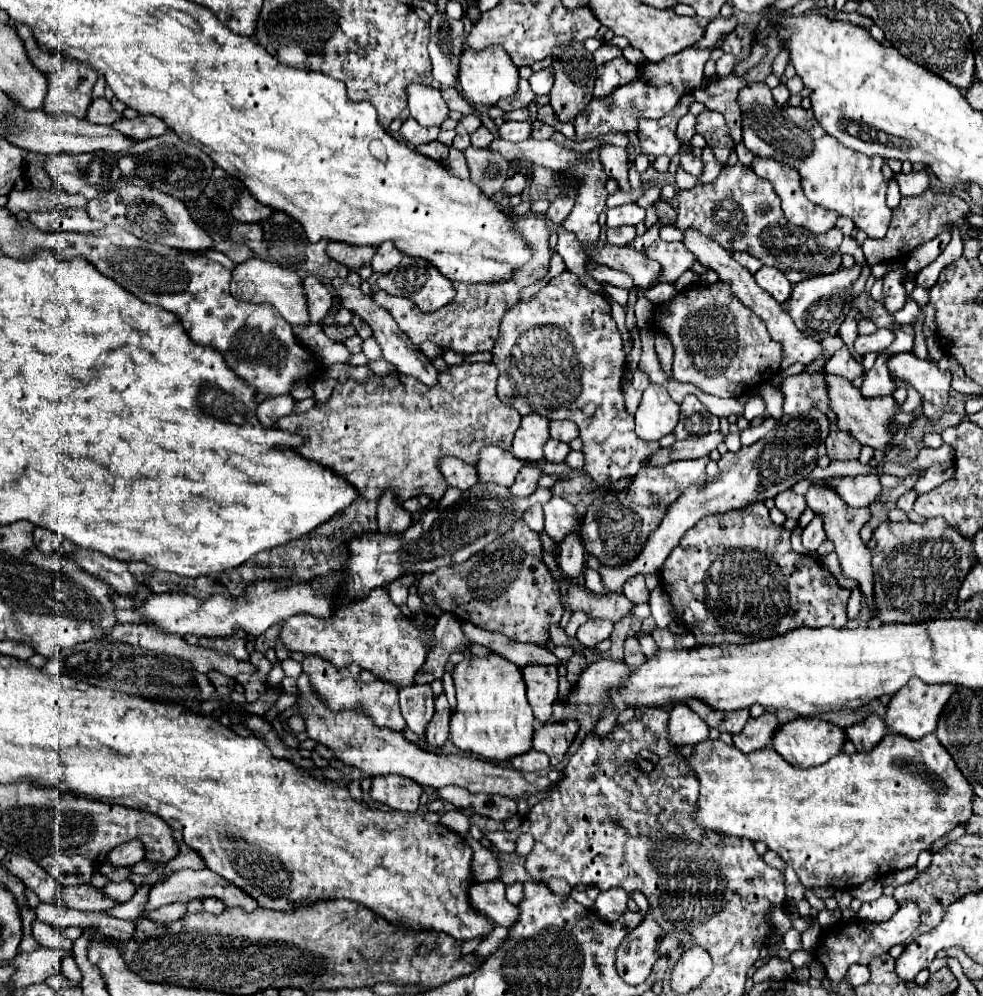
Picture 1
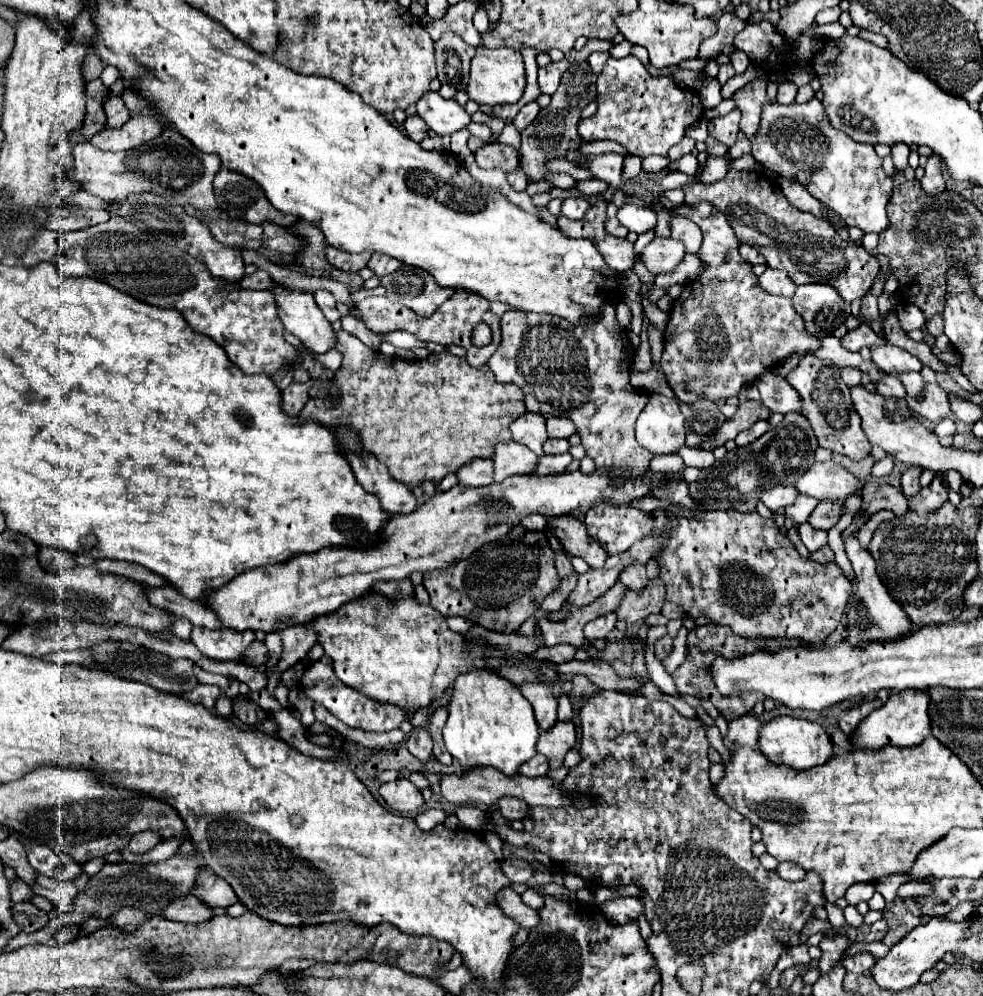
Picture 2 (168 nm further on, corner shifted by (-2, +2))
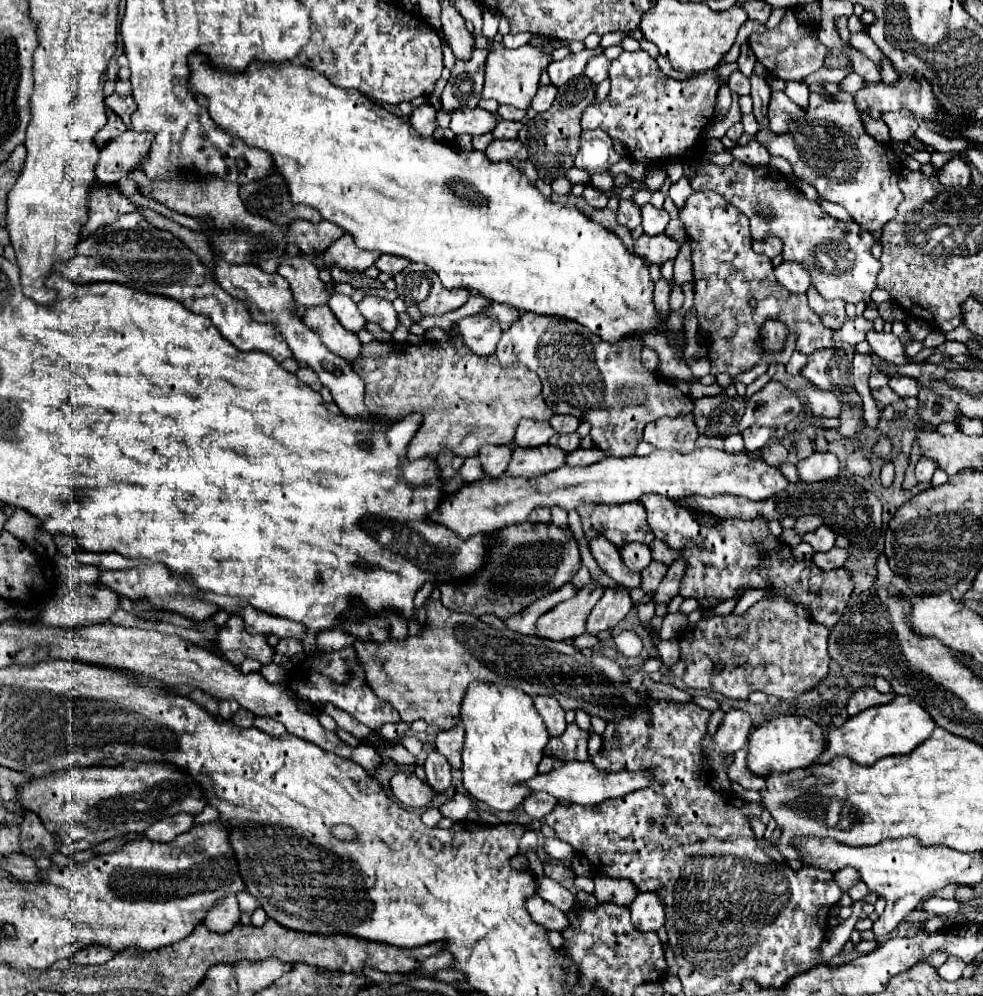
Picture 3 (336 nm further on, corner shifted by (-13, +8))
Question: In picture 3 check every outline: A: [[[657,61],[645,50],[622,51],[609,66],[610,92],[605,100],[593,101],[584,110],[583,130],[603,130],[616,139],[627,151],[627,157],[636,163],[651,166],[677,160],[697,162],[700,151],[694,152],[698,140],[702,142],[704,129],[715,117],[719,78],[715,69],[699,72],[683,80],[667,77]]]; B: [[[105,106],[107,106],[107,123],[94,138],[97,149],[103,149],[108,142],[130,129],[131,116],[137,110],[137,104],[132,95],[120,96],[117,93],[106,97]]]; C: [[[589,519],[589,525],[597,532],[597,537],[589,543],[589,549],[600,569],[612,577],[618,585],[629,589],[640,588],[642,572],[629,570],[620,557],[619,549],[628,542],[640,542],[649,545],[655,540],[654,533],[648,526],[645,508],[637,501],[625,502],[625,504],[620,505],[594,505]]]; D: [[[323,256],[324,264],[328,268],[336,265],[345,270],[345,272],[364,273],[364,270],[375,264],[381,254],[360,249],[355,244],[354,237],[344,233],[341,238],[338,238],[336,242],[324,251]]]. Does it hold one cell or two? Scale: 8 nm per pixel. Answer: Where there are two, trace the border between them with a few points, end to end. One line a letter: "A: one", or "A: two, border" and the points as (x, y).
A: one
B: two, border (107, 109), (111, 109), (129, 128)
C: two, border (597, 535), (603, 535), (618, 549)
D: one

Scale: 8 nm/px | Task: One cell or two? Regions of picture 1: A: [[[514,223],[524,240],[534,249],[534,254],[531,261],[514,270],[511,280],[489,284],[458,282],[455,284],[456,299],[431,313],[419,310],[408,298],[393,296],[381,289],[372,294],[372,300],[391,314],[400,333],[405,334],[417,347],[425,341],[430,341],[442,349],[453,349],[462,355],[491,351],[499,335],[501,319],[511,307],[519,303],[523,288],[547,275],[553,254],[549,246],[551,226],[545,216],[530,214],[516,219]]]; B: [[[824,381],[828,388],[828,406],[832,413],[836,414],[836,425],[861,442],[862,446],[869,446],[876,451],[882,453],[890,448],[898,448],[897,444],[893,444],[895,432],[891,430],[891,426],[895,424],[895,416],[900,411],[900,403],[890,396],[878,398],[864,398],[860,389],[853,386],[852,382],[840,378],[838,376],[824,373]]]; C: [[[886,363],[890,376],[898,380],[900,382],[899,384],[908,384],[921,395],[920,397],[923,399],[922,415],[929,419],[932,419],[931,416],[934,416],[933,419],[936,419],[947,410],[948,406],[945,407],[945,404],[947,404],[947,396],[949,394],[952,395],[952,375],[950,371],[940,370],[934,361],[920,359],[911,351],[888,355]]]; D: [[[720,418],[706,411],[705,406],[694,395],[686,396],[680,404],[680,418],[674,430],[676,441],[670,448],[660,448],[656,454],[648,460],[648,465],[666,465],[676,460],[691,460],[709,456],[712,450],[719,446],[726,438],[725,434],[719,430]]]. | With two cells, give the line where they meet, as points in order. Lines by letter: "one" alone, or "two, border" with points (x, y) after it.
A: one
B: one
C: one
D: two, border (718, 430), (709, 432), (704, 436), (676, 440)

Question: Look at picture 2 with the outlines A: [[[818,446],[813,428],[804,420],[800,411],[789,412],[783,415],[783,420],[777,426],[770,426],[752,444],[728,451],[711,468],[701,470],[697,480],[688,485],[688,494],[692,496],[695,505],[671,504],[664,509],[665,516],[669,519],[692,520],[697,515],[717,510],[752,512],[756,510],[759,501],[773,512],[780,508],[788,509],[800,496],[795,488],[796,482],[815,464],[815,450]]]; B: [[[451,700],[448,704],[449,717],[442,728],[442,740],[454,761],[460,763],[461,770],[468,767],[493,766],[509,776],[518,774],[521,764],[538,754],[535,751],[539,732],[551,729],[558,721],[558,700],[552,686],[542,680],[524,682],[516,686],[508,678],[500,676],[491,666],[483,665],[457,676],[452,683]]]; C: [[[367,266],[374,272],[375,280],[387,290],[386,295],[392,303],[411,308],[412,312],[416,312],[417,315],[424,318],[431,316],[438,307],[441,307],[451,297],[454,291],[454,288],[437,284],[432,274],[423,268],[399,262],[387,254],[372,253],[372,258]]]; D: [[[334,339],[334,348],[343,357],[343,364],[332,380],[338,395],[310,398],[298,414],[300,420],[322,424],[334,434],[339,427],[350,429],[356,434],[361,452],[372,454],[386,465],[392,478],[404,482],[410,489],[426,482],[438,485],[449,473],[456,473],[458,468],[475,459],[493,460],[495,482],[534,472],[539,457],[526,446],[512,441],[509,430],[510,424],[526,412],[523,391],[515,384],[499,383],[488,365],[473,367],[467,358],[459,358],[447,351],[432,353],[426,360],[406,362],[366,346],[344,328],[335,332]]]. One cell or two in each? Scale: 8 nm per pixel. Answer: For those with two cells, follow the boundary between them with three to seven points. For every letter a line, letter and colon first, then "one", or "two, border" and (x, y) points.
A: two, border (794, 485), (774, 484), (766, 488), (759, 495), (760, 500)
B: two, border (520, 686), (520, 693), (530, 703), (536, 724), (540, 730)
C: two, border (402, 263), (395, 271), (377, 280)
D: two, border (511, 441), (497, 442), (493, 446), (492, 458)

